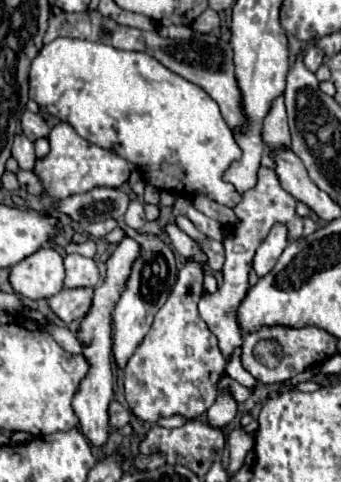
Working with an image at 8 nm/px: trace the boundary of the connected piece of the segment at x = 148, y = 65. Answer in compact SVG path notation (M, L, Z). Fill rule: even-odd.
M58 37L44 45L30 65L30 99L40 105L40 111L70 123L90 143L116 151L120 157L136 163L146 183L160 191L206 195L208 199L228 207L234 207L240 201L236 189L222 181L222 173L234 159L240 159L242 151L232 137L232 129L224 123L216 101L212 101L210 95L194 83L156 63L150 55L118 51L110 45L84 39Z

